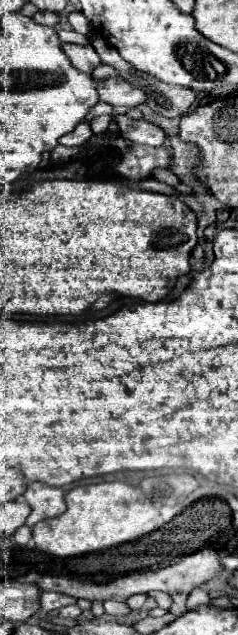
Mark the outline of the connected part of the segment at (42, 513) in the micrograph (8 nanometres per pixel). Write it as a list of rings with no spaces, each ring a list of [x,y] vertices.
[[[32,482],[32,486],[28,486],[28,490],[24,492],[24,500],[32,508],[32,514],[26,520],[28,526],[34,526],[36,522],[40,522],[44,518],[58,516],[66,510],[64,490],[54,488],[54,486],[46,486],[42,482]]]

